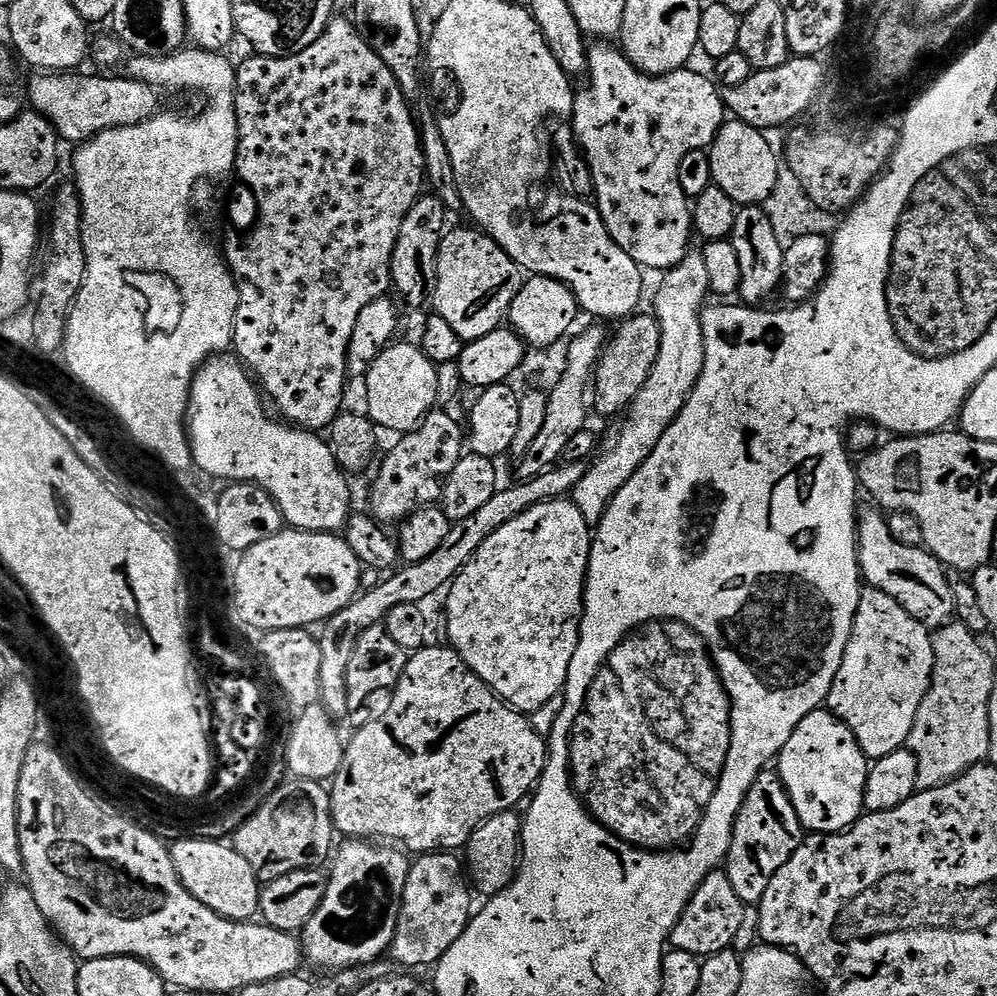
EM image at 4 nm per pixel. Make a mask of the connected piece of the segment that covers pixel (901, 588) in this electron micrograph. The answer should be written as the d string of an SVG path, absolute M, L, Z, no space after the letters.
M861 511L858 516L856 543L860 558L861 577L871 587L878 588L890 594L902 610L906 610L915 620L919 620L925 628L935 630L941 624L949 623L956 615L954 590L948 581L949 573L939 558L924 548L902 546L890 534L885 513Z

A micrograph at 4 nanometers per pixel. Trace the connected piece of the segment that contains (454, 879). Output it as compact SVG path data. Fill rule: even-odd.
M448 850L417 855L409 867L406 886L402 890L398 926L390 956L405 964L408 970L416 970L412 968L419 964L435 965L444 957L446 950L454 946L472 919L474 907L471 895L466 868L459 855Z

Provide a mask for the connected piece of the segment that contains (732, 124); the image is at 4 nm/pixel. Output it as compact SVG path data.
M732 118L723 124L707 149L713 185L726 190L737 206L763 206L775 190L782 160L764 136L767 135L761 129Z

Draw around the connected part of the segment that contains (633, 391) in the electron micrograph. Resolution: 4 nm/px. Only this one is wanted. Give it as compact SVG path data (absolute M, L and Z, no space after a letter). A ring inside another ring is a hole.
M633 314L627 317L613 336L611 333L600 355L594 373L594 396L596 392L596 408L604 416L612 416L615 412L627 409L642 390L642 386L646 386L650 370L654 370L654 362L662 346L662 330L655 315L640 315Z

